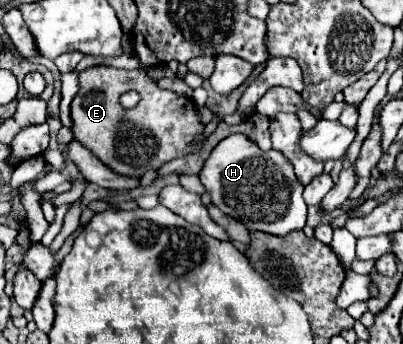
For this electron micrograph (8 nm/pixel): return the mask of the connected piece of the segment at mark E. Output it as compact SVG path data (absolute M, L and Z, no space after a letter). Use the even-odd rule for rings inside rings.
M110 66L86 68L84 72L80 72L80 90L72 100L72 122L74 122L74 138L122 176L144 176L144 168L160 168L172 158L192 152L194 150L190 146L192 140L204 130L190 98L162 90L156 84L156 80L150 78L144 70L120 70ZM130 90L136 90L140 94L140 100L132 110L126 110L120 104L120 96Z

